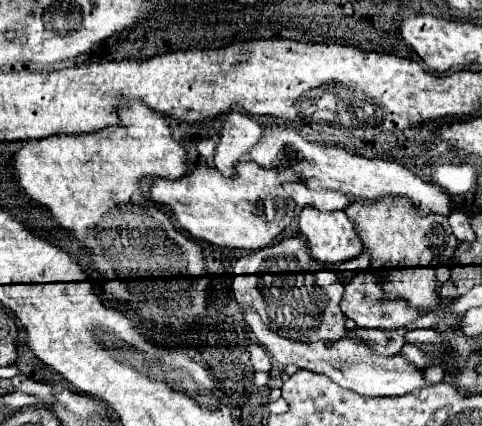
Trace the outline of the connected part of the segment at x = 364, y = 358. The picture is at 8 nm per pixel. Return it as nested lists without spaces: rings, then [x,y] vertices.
[[[245,310],[243,316],[245,316],[247,326],[255,334],[255,338],[265,346],[265,350],[279,364],[285,364],[285,366],[295,364],[299,368],[325,374],[331,380],[335,380],[337,384],[341,384],[343,388],[349,388],[349,390],[355,390],[355,392],[367,394],[367,396],[401,396],[401,394],[407,394],[411,390],[429,386],[429,382],[423,378],[423,374],[415,366],[407,364],[403,356],[387,356],[387,358],[377,356],[371,348],[367,348],[351,338],[341,338],[331,348],[323,346],[323,342],[313,342],[313,344],[291,342],[291,340],[285,340],[277,334],[271,334],[271,330],[267,330],[263,320],[253,310]]]

